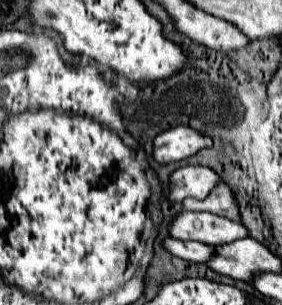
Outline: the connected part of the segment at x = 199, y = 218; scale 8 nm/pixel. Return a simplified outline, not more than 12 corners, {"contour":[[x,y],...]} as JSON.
{"contour":[[182,211],[174,239],[226,245],[248,235],[240,221]]}

